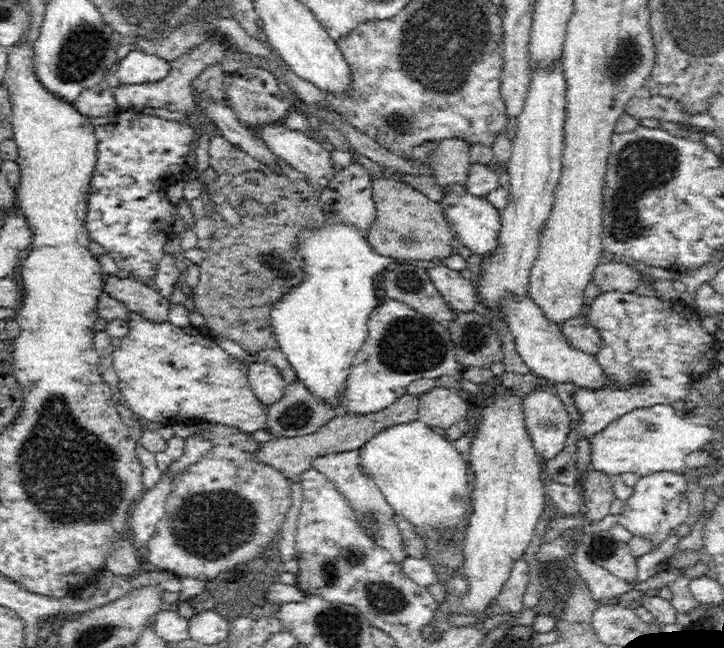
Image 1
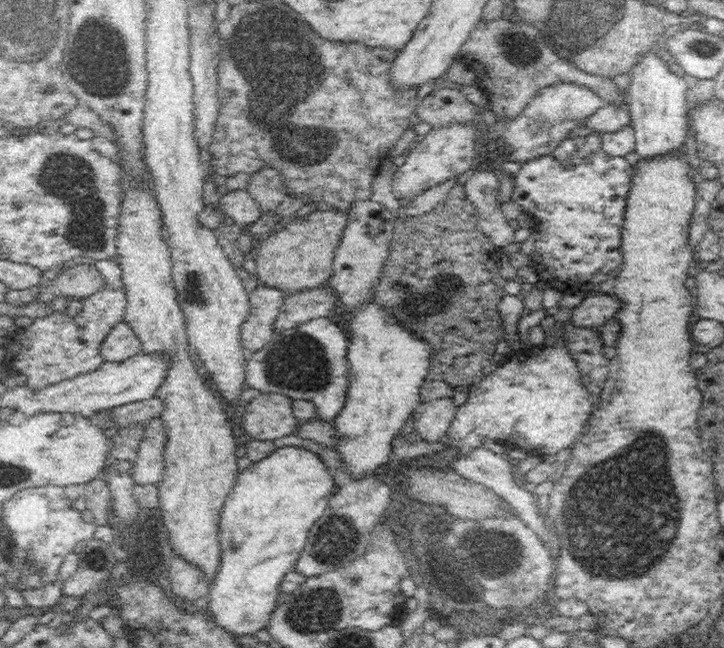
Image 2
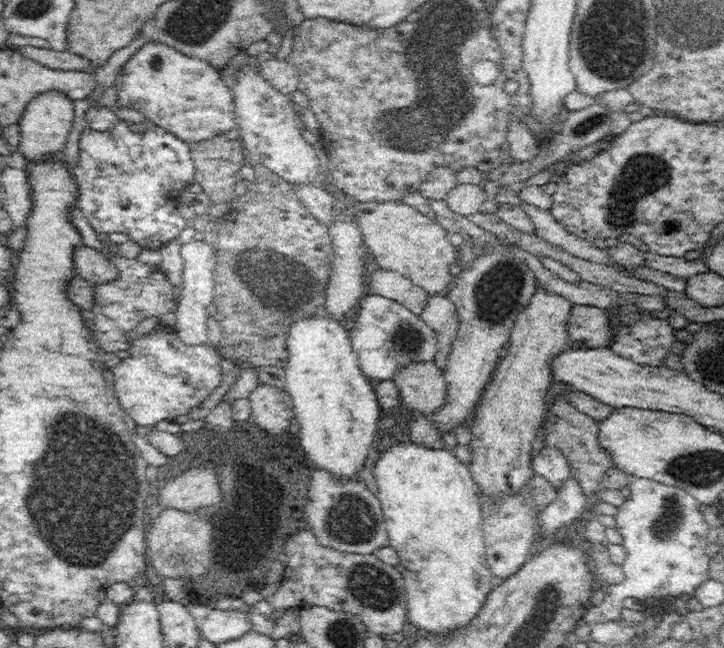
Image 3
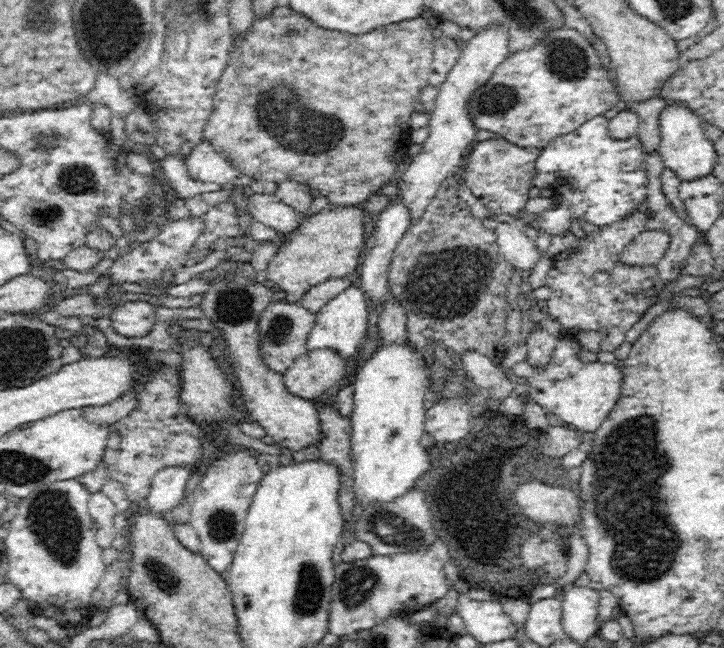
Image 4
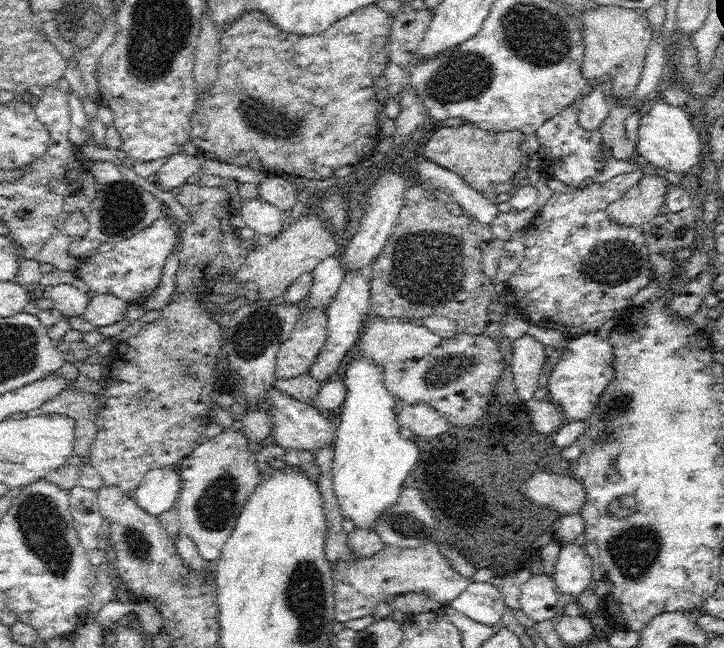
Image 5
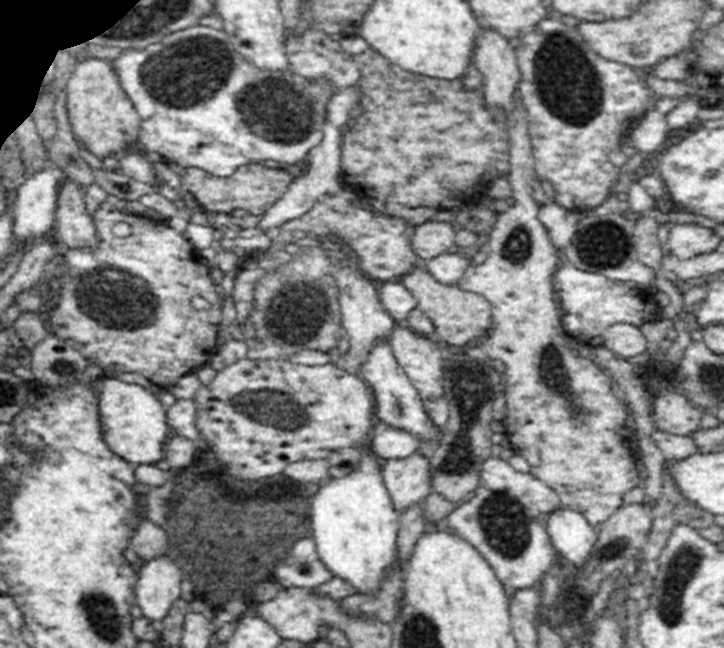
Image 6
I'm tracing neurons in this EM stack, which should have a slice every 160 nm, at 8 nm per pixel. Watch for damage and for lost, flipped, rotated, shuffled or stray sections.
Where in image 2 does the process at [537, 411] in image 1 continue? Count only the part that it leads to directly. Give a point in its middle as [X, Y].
[148, 470]

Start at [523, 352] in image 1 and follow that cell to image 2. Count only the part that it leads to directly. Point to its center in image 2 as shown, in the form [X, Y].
[110, 385]

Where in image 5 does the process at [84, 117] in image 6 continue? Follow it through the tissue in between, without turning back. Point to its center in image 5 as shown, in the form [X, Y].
[615, 40]

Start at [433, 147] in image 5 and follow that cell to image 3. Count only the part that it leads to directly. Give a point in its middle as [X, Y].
[218, 162]

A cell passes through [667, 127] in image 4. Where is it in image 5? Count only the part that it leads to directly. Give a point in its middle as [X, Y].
[666, 140]

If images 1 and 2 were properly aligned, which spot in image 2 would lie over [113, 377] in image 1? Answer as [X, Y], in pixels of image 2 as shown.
[590, 409]

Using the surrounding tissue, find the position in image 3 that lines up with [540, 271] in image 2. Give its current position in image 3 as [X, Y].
[169, 242]

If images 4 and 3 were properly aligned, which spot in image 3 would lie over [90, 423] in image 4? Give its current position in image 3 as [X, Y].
[633, 423]

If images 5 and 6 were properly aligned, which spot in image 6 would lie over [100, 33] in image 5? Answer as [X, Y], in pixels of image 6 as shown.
[624, 69]

